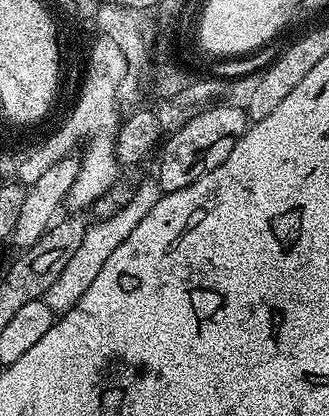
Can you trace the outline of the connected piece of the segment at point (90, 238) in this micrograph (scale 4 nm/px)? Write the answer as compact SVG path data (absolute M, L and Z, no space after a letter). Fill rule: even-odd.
M155 181L144 183L137 191L134 191L124 207L106 219L93 222L93 227L91 224L85 230L82 245L78 245L78 253L74 253L74 257L70 257L66 269L62 269L62 273L58 273L54 285L50 285L50 289L46 289L44 294L44 304L53 313L63 313L74 309L74 305L78 305L78 301L82 301L82 293L86 293L86 289L90 289L94 277L98 277L102 265L106 265L110 253L114 253L114 249L118 249L118 245L122 245L122 241L126 241L126 237L130 237L130 233L134 233L138 221L142 221L142 217L146 217L146 213L150 213L150 209L154 209L154 205L159 201L161 194L159 183Z

